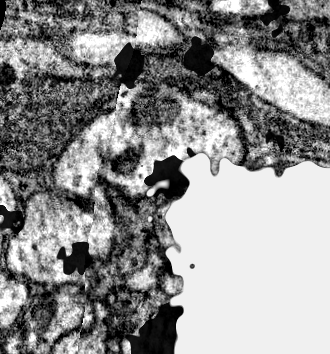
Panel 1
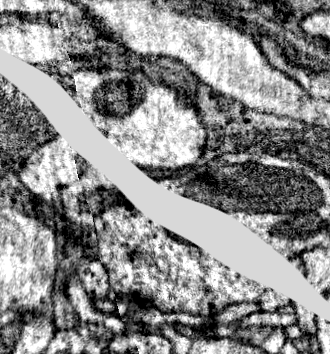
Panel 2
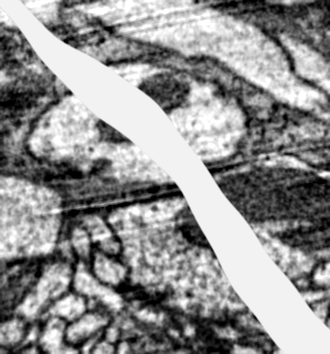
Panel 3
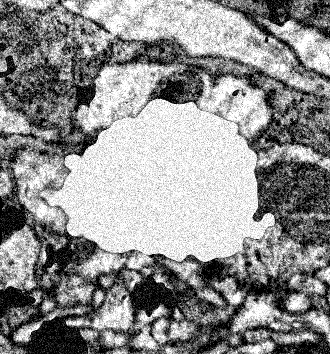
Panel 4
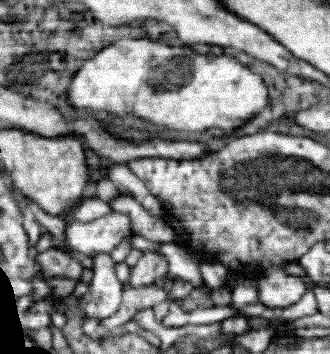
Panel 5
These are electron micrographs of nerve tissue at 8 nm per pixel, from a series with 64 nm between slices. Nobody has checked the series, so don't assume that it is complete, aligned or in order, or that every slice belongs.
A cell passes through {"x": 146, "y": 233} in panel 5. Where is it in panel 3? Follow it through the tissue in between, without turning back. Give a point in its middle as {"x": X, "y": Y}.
{"x": 107, "y": 269}

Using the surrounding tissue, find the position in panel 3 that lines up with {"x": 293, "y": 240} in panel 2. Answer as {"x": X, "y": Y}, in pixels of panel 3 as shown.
{"x": 324, "y": 248}

